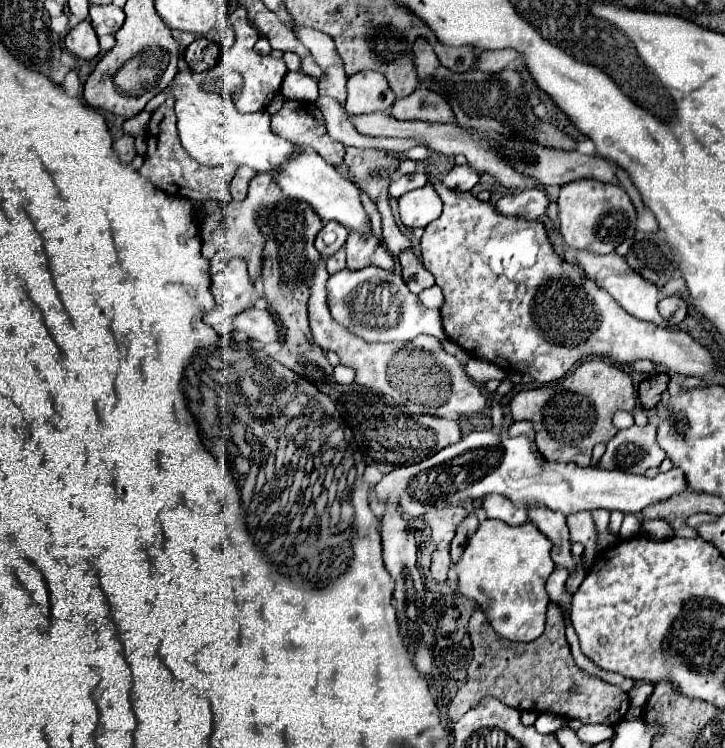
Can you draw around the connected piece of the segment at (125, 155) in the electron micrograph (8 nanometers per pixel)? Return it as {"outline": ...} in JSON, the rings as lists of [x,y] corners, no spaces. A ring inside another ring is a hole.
{"outline":[[[130,134],[120,136],[120,138],[114,142],[114,150],[116,150],[118,156],[122,158],[122,162],[132,162],[132,158],[136,156],[136,150],[134,150],[134,136],[130,136]]]}

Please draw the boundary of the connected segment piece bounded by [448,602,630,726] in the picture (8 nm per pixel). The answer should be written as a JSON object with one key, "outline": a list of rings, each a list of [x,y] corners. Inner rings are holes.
{"outline":[[[550,602],[548,620],[544,634],[530,642],[518,644],[498,636],[492,628],[482,632],[486,614],[476,610],[470,618],[470,638],[474,646],[474,658],[468,668],[468,680],[458,690],[454,700],[448,706],[450,722],[458,722],[470,708],[474,708],[484,696],[496,696],[508,706],[518,708],[520,712],[538,712],[538,714],[556,714],[568,720],[580,720],[582,724],[608,724],[616,726],[630,708],[630,698],[618,686],[612,686],[596,676],[586,674],[574,664],[570,646],[564,634],[564,616],[558,604]]]}

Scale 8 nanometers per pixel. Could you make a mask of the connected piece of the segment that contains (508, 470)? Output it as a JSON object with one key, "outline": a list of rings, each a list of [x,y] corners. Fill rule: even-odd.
{"outline":[[[470,432],[460,442],[446,446],[438,454],[412,464],[398,468],[390,474],[384,474],[380,484],[374,488],[378,498],[388,498],[392,492],[398,496],[398,506],[410,518],[422,516],[428,508],[444,508],[466,498],[482,498],[484,494],[502,494],[518,506],[538,506],[544,504],[550,510],[562,514],[574,514],[580,510],[618,510],[624,514],[638,514],[642,508],[654,502],[666,502],[668,498],[688,490],[686,476],[680,468],[670,472],[658,472],[654,478],[626,474],[620,470],[598,470],[598,468],[580,468],[574,464],[546,462],[540,464],[536,454],[530,450],[530,440],[526,436],[496,436],[492,432]]]}

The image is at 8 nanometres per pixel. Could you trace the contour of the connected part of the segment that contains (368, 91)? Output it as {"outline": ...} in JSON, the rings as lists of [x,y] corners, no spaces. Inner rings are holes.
{"outline":[[[358,72],[348,78],[348,114],[384,112],[396,100],[396,94],[386,82],[382,72]]]}

